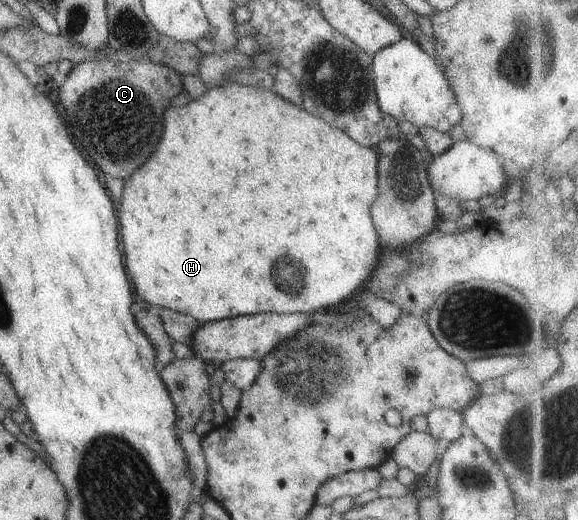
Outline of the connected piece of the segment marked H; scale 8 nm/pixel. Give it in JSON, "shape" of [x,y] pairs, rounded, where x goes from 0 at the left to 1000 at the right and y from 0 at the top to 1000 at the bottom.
{"shape":[[[393,158],[377,165],[360,169],[355,179],[343,185],[341,190],[332,190],[317,204],[292,204],[282,213],[282,229],[285,229],[285,244],[282,244],[282,263],[268,287],[268,294],[254,306],[254,313],[247,313],[223,344],[211,356],[209,387],[202,398],[202,425],[206,425],[208,463],[213,467],[213,502],[216,502],[216,517],[220,529],[230,544],[230,556],[237,560],[237,567],[244,577],[254,579],[263,590],[273,588],[277,592],[289,592],[299,598],[330,608],[346,623],[379,617],[379,613],[407,610],[420,604],[448,604],[455,600],[502,602],[502,600],[526,600],[542,602],[562,598],[566,590],[597,579],[600,571],[607,571],[618,552],[625,552],[630,544],[637,544],[644,523],[654,510],[656,492],[659,490],[654,458],[640,421],[638,398],[651,383],[654,362],[651,344],[652,298],[649,290],[642,290],[638,283],[630,283],[606,267],[593,252],[581,246],[573,246],[562,233],[543,225],[517,210],[514,202],[503,200],[500,194],[488,190],[481,181],[476,183],[471,175],[460,171],[448,171],[429,163],[413,163],[412,160]]]}

